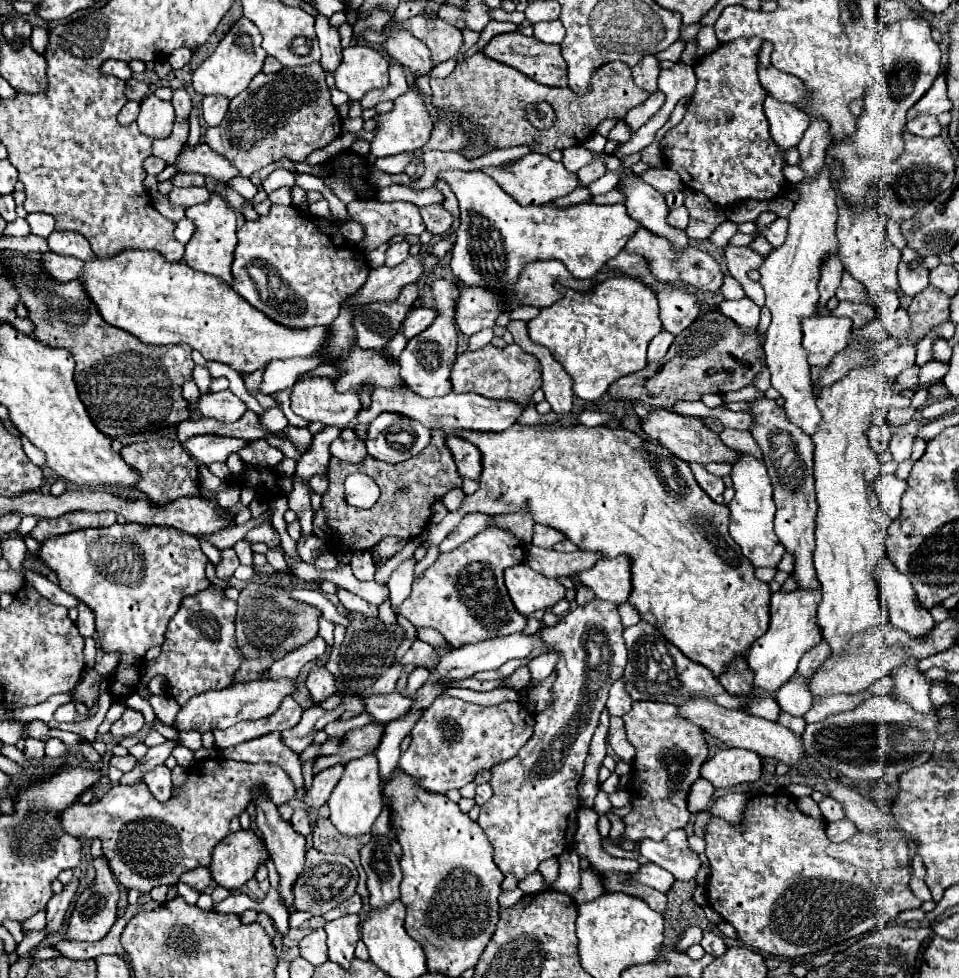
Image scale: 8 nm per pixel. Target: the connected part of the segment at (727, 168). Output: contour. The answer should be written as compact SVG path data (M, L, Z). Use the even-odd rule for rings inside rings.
M740 37L736 41L718 45L710 55L702 57L694 65L694 73L700 85L696 87L696 93L690 99L686 115L660 141L660 149L664 153L666 165L680 175L684 187L704 193L722 209L748 199L776 199L778 195L784 193L784 185L788 187L786 177L782 173L782 169L786 167L786 159L784 159L786 153L772 141L768 133L768 121L762 109L762 103L766 99L766 89L760 85L756 73L756 63L758 63L756 55L762 49L762 43L764 39L760 37L750 37L750 39Z

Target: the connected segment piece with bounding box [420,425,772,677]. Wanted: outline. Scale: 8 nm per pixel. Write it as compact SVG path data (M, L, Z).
M512 425L504 433L456 435L480 449L480 489L468 495L456 513L448 513L442 523L424 529L420 541L426 549L440 545L466 513L480 511L486 515L502 515L526 511L532 515L534 523L560 531L580 551L602 553L602 559L628 555L632 569L632 593L628 603L638 609L642 621L654 625L666 641L676 645L688 659L708 667L716 677L720 677L736 653L746 655L752 641L766 633L772 593L768 583L754 577L752 563L732 541L728 533L728 507L708 499L692 477L690 465L668 453L660 443L642 439L638 433L624 427L610 429L606 425Z

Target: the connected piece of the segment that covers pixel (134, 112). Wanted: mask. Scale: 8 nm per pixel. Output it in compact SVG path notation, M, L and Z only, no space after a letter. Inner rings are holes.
M128 101L128 103L122 107L122 111L118 113L118 123L120 123L120 125L130 125L130 123L138 117L138 111L140 111L140 103Z

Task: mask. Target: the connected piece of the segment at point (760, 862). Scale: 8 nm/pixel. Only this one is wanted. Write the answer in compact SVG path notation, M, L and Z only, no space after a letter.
M790 793L756 795L748 799L742 823L736 827L722 817L710 815L704 839L704 853L710 861L710 877L706 883L710 907L738 931L740 941L770 955L796 959L820 953L840 941L868 933L886 921L894 921L900 911L922 905L908 887L912 871L906 835L902 831L882 831L880 835L856 833L856 837L846 843L832 843L824 833L824 821L804 815Z

